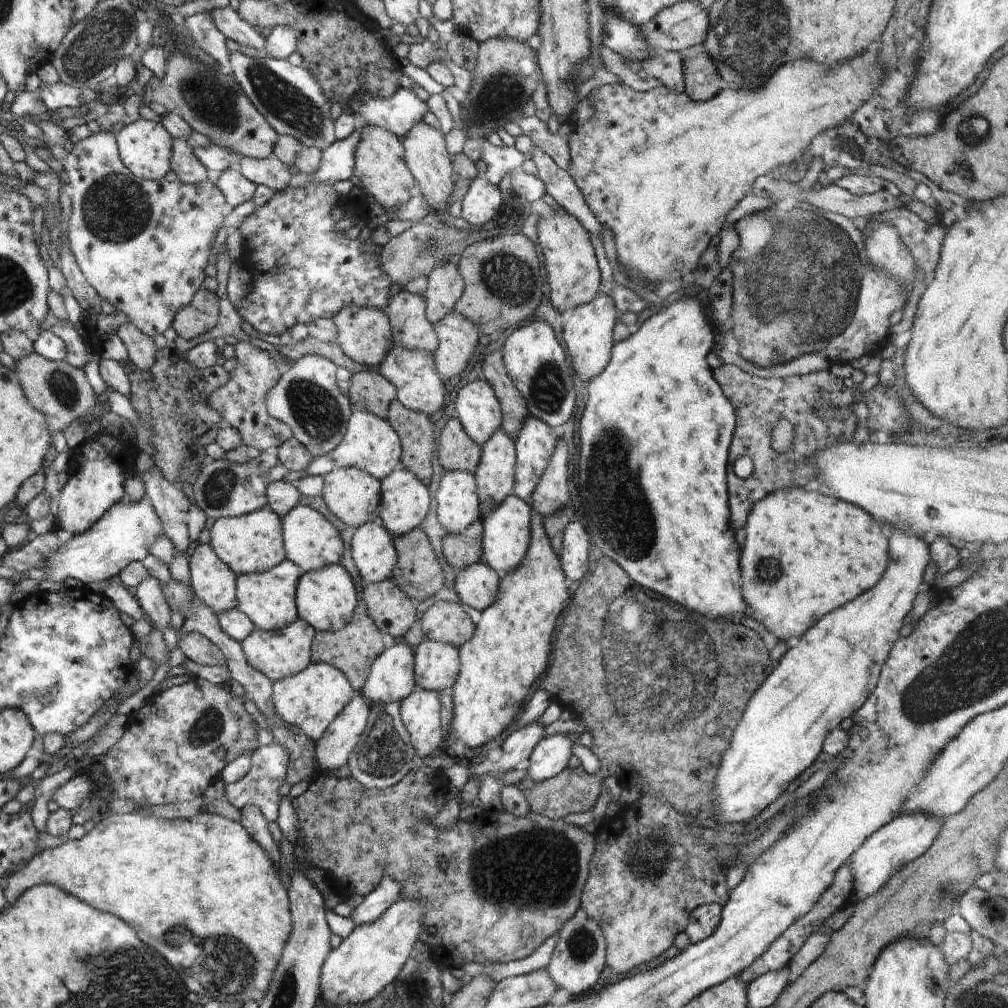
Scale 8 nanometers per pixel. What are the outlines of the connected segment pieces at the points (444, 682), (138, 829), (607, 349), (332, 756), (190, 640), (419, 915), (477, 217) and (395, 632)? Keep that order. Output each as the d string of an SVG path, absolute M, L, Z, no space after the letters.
M424 638L416 647L414 668L418 688L439 693L453 688L460 670L458 649L445 642Z
M136 810L128 814L104 813L96 820L94 828L81 839L68 839L55 848L42 848L40 854L36 853L32 858L29 858L28 864L24 868L20 868L10 878L6 878L3 892L8 905L13 905L22 897L23 892L36 885L56 884L58 888L66 889L72 896L78 896L80 900L92 904L92 908L100 908L102 912L112 912L114 916L120 916L122 920L128 920L128 924L132 924L132 928L136 928L136 932L140 932L140 940L144 940L144 944L156 948L172 964L172 968L176 968L176 972L182 974L182 978L190 978L186 982L190 992L206 996L210 1000L243 1003L247 1000L254 1000L259 1003L264 998L264 994L268 992L272 972L278 966L280 954L284 952L284 946L288 944L288 938L290 938L290 932L292 932L289 890L284 887L280 873L279 866L276 866L270 860L268 852L248 834L240 823L234 822L234 820L208 813L196 814L192 818L166 820L166 818L148 816L148 814L142 814Z
M599 294L592 302L576 306L565 316L562 328L562 343L569 355L571 366L582 382L590 382L600 376L611 357L614 339L612 331L616 326L619 311L609 296Z
M355 691L352 700L332 720L324 736L315 741L315 758L321 772L333 772L346 765L352 749L362 738L368 715L369 708L364 696Z
M190 632L186 636L178 633L177 646L182 650L187 658L202 666L224 666L226 658L218 650L215 644L212 644L208 638L197 632Z
M401 898L394 902L372 924L360 924L346 937L338 948L326 956L320 971L322 1000L330 1006L363 1004L378 996L389 984L393 984L420 934L424 920L424 902Z
M472 179L462 200L461 222L465 225L482 226L494 218L502 207L500 189L487 179Z
M391 579L365 584L362 604L381 632L395 639L404 636L416 621L414 600Z

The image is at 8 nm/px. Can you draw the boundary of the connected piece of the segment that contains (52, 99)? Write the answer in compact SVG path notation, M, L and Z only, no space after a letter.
M58 80L53 86L44 84L41 82L39 92L40 98L44 103L44 106L55 113L60 108L80 108L87 103L92 103L92 98L99 95L98 89L76 88L76 86L70 86L64 84L62 80Z

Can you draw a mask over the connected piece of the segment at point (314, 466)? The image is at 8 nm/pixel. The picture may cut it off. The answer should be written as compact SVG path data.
M352 409L346 434L340 444L328 454L313 459L302 478L314 475L324 476L339 468L356 467L381 481L385 476L401 467L401 452L401 440L387 419L382 419L362 409Z

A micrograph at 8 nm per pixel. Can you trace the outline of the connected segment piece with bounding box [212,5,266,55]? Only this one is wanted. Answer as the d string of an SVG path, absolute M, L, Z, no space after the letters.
M230 5L225 8L212 10L212 20L214 20L216 28L218 28L226 38L234 40L234 42L240 46L252 46L252 48L256 48L261 55L265 55L266 37L262 35L262 32L256 31L253 26L244 22L244 20L238 16L238 11L232 9Z

